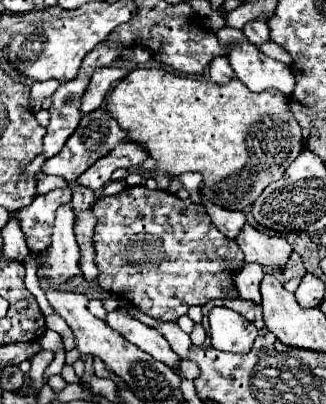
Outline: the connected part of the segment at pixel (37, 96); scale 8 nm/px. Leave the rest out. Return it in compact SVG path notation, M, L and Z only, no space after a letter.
M59 80L33 82L33 86L31 86L31 100L29 100L31 108L33 108L33 110L41 110L41 102L43 102L43 98L51 96L59 86L61 86L61 82L59 82Z

